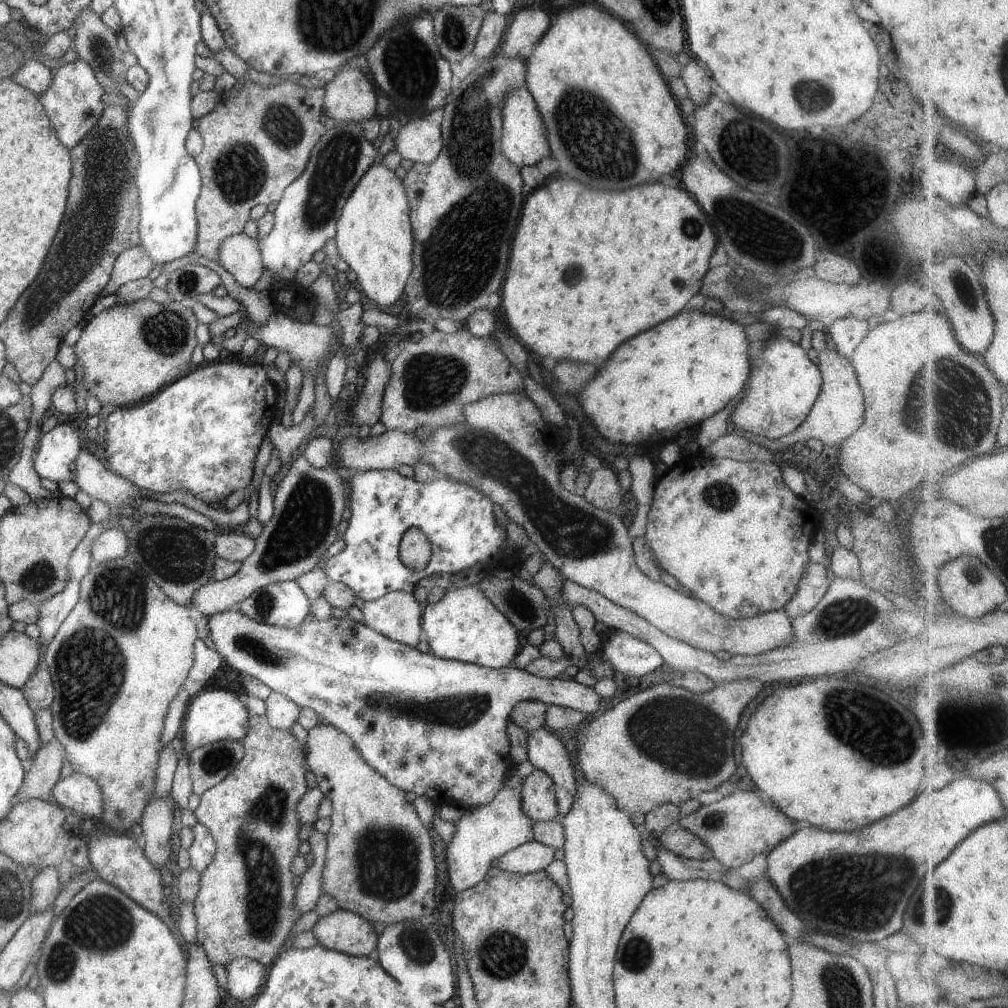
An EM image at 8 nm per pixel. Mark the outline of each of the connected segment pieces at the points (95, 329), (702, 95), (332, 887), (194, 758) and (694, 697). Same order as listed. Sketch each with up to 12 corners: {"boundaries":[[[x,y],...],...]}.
{"boundaries":[[[179,300],[116,302],[71,345],[102,406],[157,394],[198,322]],[[690,58],[679,77],[696,107],[712,95],[711,76],[698,60]],[[331,724],[305,759],[331,802],[321,893],[429,920],[429,829]],[[240,741],[199,745],[188,756],[192,793],[223,780],[243,758]],[[752,678],[670,683],[575,732],[577,770],[628,815],[733,774]]]}

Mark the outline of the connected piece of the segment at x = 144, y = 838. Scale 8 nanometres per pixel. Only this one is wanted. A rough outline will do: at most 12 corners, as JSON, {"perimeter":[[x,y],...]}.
{"perimeter":[[152,798],[141,815],[145,858],[161,869],[168,860],[175,804]]}

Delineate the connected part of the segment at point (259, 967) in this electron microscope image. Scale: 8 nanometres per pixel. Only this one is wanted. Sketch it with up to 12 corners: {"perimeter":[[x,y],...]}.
{"perimeter":[[245,957],[224,966],[227,992],[240,1004],[261,992],[268,969]]}

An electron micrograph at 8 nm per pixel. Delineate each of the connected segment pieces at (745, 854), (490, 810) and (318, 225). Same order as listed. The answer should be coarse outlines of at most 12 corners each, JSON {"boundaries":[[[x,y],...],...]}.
{"boundaries":[[[753,792],[681,816],[730,870],[795,832]],[[519,787],[464,809],[445,848],[452,888],[532,839]],[[360,122],[319,137],[258,238],[272,291],[334,238],[377,150]]]}

